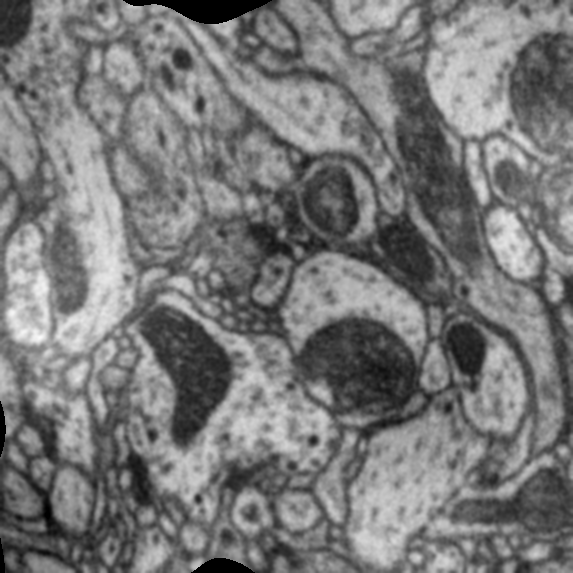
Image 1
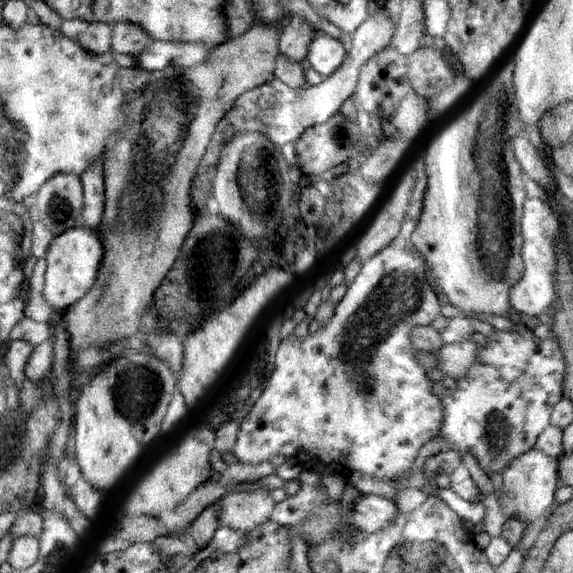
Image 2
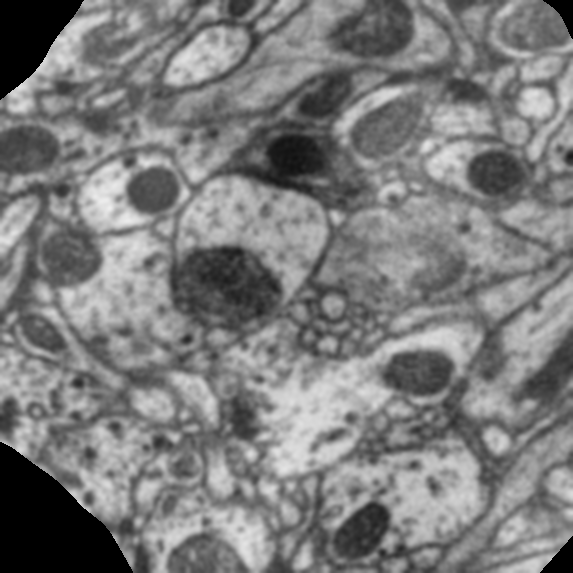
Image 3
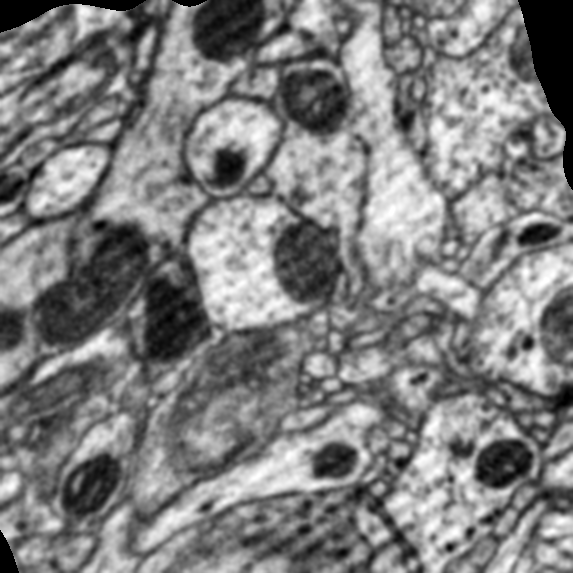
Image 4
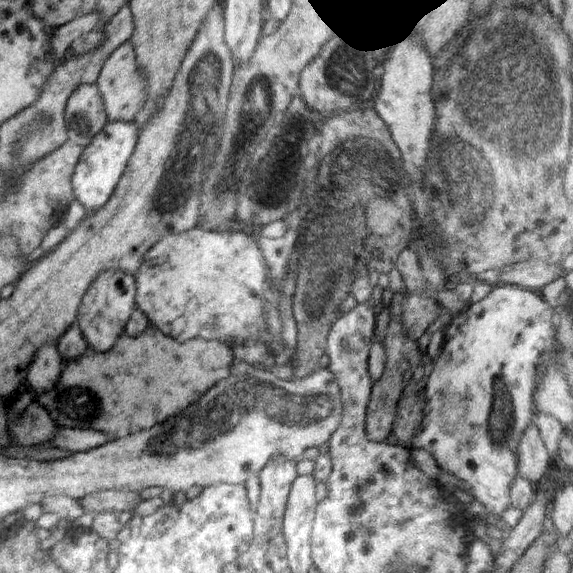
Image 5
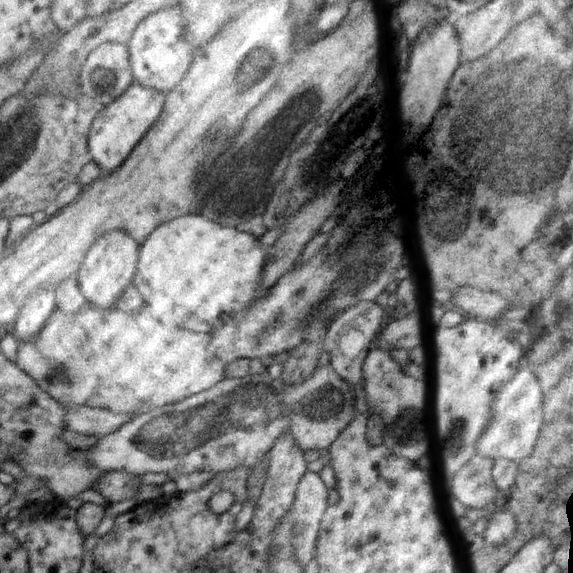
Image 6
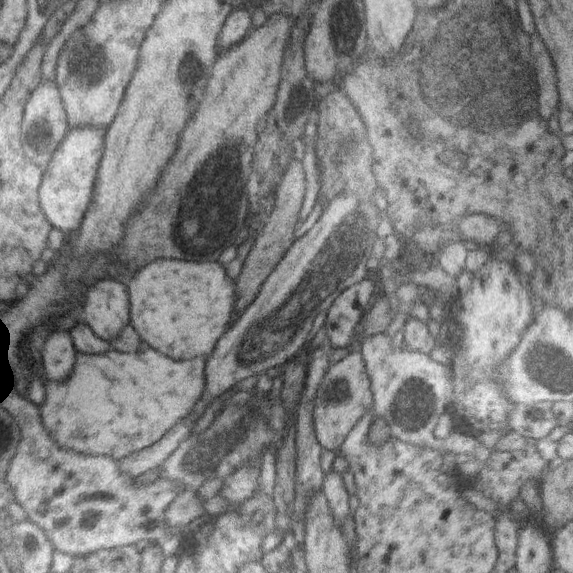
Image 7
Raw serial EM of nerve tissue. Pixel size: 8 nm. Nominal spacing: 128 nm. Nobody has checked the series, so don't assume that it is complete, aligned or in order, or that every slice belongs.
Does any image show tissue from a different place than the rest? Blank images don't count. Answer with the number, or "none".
none

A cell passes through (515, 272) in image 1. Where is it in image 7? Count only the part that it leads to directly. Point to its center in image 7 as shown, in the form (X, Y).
(65, 191)

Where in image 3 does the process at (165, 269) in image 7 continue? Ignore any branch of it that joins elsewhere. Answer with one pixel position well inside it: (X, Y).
(244, 250)

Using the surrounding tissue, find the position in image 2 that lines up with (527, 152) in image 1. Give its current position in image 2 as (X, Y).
(33, 196)

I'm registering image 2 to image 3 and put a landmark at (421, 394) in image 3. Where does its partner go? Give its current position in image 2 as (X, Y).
(414, 308)

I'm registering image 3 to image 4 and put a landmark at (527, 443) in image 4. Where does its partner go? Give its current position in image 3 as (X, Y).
(326, 553)

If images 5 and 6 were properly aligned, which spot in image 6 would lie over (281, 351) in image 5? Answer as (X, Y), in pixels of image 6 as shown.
(290, 349)

